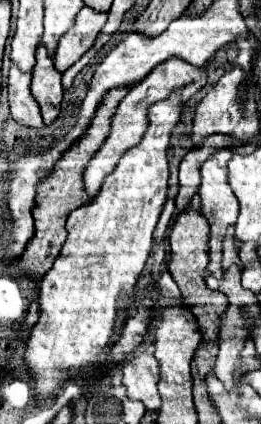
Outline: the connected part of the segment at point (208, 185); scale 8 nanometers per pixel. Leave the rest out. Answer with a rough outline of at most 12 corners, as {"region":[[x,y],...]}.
{"region":[[231,150],[201,168],[201,212],[211,226],[209,272],[223,278],[221,252],[239,202],[227,184]]}

